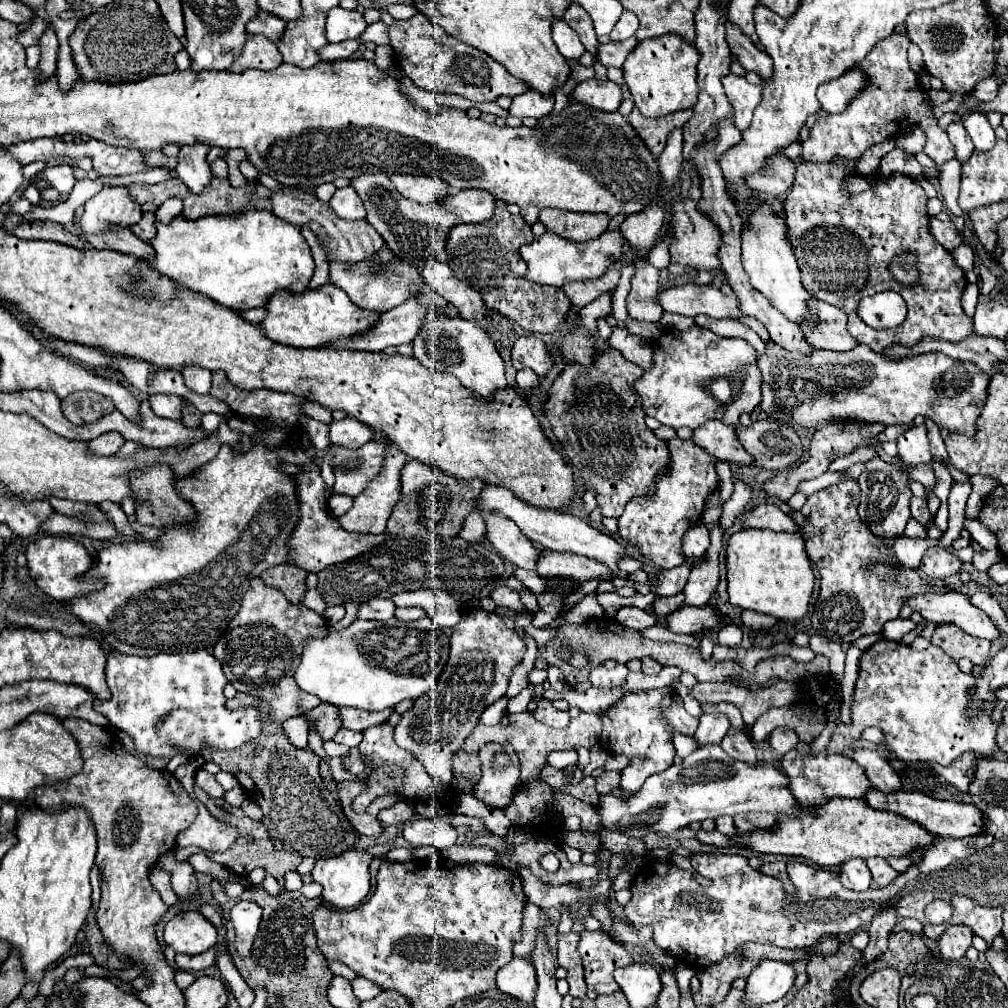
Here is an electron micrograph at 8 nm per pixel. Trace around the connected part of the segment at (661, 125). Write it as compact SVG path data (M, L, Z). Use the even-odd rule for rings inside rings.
M633 108L633 112L627 118L631 126L637 130L637 134L641 134L641 138L645 140L651 154L659 156L667 144L667 136L675 128L683 128L691 116L693 116L693 110L685 110L685 112L667 114L665 118L653 120L653 118L645 118L637 108Z

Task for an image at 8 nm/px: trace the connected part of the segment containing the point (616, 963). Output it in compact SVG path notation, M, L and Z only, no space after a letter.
M583 930L577 950L583 960L587 986L597 994L617 992L619 986L613 978L613 970L633 964L633 956L625 950L625 946L617 944L603 930L597 932Z

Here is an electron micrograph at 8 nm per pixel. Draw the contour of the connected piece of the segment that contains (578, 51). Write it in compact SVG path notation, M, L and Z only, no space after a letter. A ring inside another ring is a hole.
M557 20L553 24L553 40L559 48L559 52L571 60L571 58L579 58L585 52L585 46L581 44L581 40L577 38L577 34L569 28L569 24L565 20Z

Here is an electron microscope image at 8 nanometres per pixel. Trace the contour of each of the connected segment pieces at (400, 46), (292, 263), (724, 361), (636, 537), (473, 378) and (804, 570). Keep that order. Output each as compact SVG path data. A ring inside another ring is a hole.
M421 12L407 20L397 20L393 26L389 26L389 38L397 68L403 72L403 76L411 78L417 88L453 92L475 102L493 102L499 96L513 98L527 90L525 84L509 76L499 62L489 58L485 52L473 50L473 46L451 38L439 26L433 26Z
M255 210L243 216L203 216L197 220L177 216L169 224L155 220L155 228L157 236L149 240L155 254L139 262L231 310L263 308L277 290L301 294L313 276L315 264L299 226L271 212Z
M691 326L683 332L679 330L667 330L663 332L663 336L657 340L655 348L653 348L653 368L645 370L643 376L637 380L637 392L643 400L643 410L647 416L657 418L661 424L671 426L671 428L681 428L681 426L689 426L689 428L697 428L703 426L709 420L719 420L723 424L729 426L737 426L739 424L739 416L741 414L751 414L755 410L755 406L761 402L761 370L757 366L757 352L755 348L745 342L743 338L723 338L713 334L707 328L701 326ZM731 376L731 398L729 402L719 402L711 396L709 392L709 384L717 378L729 378Z
M673 438L667 444L671 452L671 466L663 478L657 480L657 494L653 498L635 498L625 506L625 512L619 518L619 536L657 568L675 568L685 562L681 538L689 528L701 522L705 498L719 486L715 458L709 452L693 440Z
M447 318L429 320L425 324L425 330L421 330L421 334L417 334L417 338L413 340L413 348L415 348L413 356L423 366L457 376L467 390L479 394L483 400L493 400L495 392L507 386L505 364L499 352L495 350L491 336L479 324L459 318L453 322L449 322Z
M739 530L731 534L727 540L727 586L729 602L737 608L749 608L781 620L799 620L805 616L815 588L803 536L771 530Z

